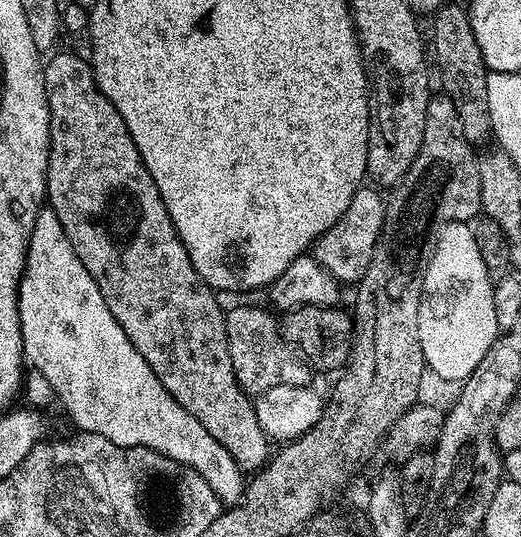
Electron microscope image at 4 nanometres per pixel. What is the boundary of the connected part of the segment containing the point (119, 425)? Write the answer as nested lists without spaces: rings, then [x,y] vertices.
[[[43,206],[38,212],[34,228],[26,250],[26,264],[18,281],[18,320],[22,334],[22,354],[25,362],[30,363],[42,374],[42,379],[58,394],[64,410],[70,414],[79,432],[88,435],[108,437],[121,447],[147,447],[156,453],[168,456],[172,461],[188,465],[212,485],[223,504],[233,505],[242,497],[244,472],[232,461],[232,457],[192,413],[185,411],[164,389],[160,377],[152,373],[148,361],[128,341],[128,333],[120,329],[112,309],[104,301],[92,273],[84,269],[80,257],[72,249],[50,206]]]

